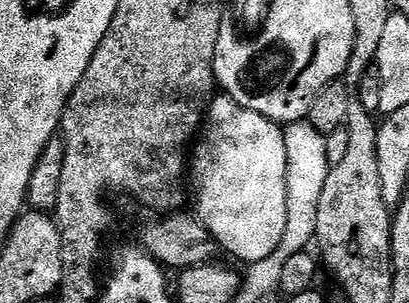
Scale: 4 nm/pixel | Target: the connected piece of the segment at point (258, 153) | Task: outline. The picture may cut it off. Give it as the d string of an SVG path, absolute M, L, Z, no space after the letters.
M219 95L211 102L205 132L193 153L193 181L199 184L197 216L220 246L242 263L273 255L285 235L289 188L287 141L283 133L280 126L257 115L257 111L249 111L231 97Z

